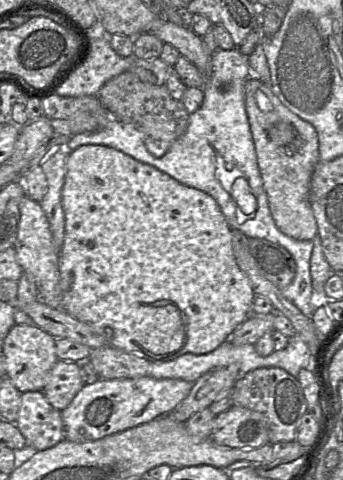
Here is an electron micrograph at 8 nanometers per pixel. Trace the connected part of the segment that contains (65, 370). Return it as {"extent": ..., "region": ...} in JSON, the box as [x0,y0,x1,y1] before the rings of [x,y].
{"extent":[43,359,86,411],"region":[[[58,359],[49,372],[43,393],[50,404],[62,411],[86,384],[81,363]]]}

